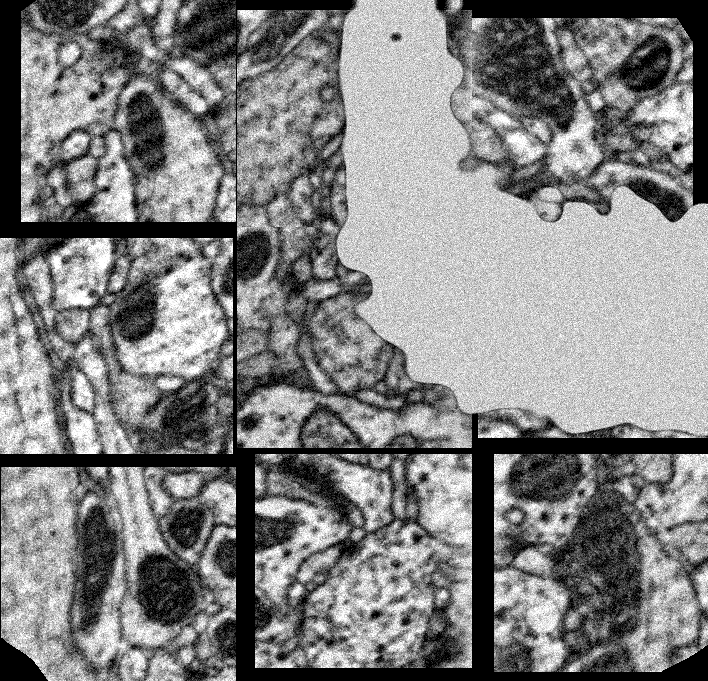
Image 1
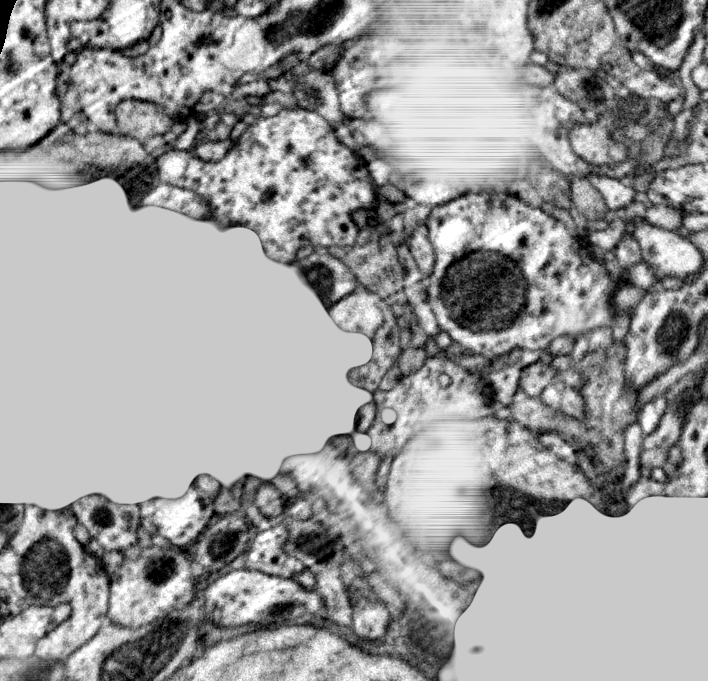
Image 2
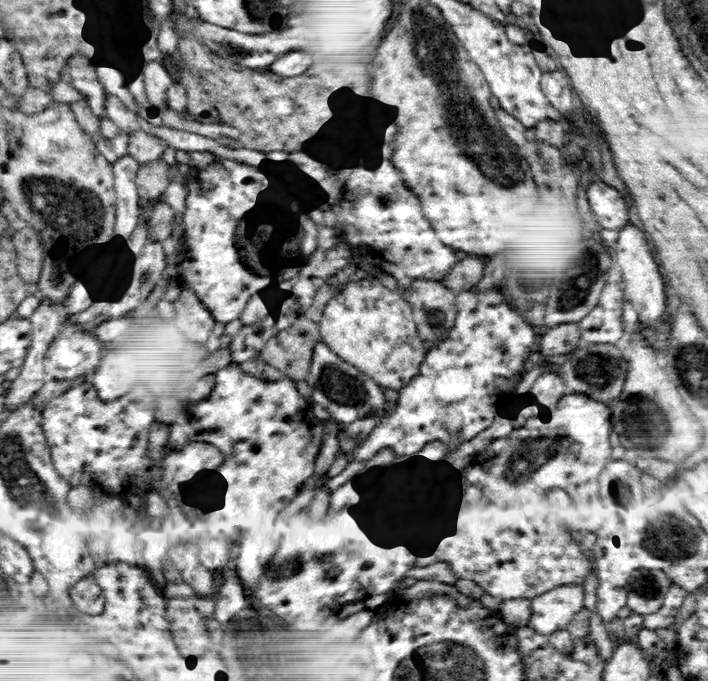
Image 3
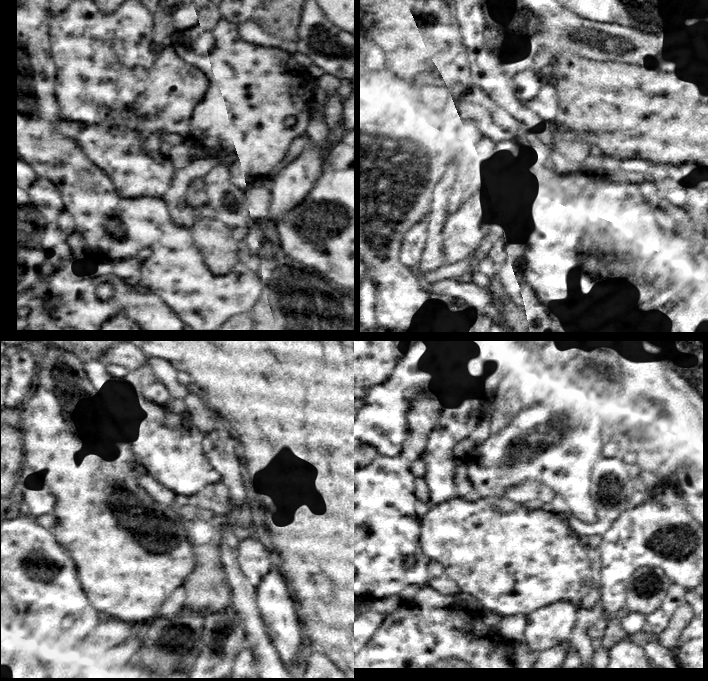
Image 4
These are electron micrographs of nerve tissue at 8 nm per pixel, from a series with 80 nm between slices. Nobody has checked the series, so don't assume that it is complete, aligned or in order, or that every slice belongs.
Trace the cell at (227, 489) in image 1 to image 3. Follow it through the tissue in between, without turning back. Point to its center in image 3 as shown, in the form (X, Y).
(546, 393)

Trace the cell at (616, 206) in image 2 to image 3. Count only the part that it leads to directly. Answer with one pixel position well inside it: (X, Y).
(127, 208)

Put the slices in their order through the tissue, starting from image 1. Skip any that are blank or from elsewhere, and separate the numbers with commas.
1, 4, 3, 2

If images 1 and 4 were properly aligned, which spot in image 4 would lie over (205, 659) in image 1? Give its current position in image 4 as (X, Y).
(640, 488)

